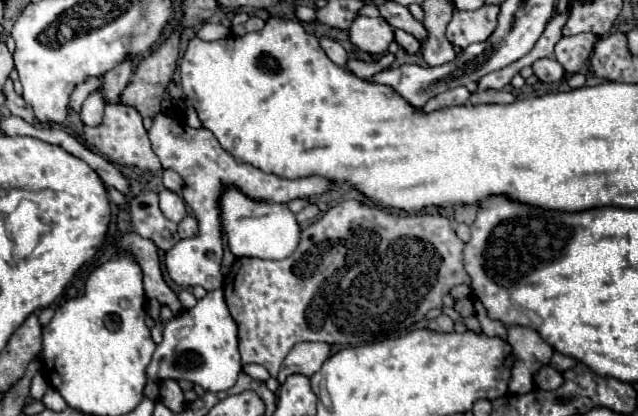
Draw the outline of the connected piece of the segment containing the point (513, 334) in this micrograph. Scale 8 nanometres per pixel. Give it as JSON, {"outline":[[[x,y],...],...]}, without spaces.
{"outline":[[[521,325],[509,327],[507,341],[515,349],[515,369],[509,391],[521,395],[533,389],[533,373],[549,363],[553,349],[541,339],[537,331]]]}

